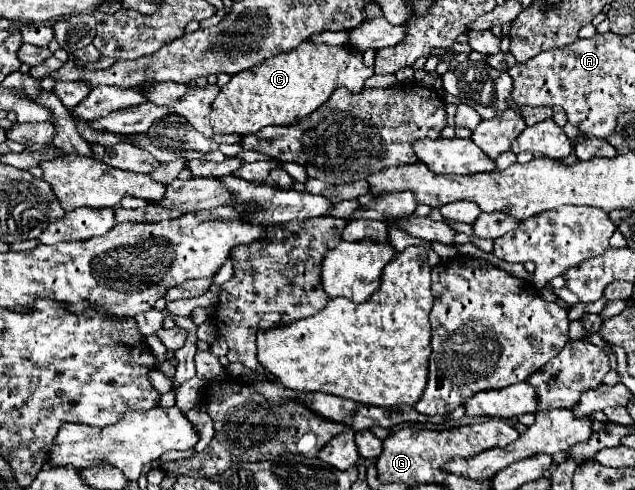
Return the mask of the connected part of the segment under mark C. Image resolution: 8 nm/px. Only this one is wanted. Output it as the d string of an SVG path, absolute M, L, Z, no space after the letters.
M301 42L295 50L267 58L261 64L231 76L213 102L211 126L219 134L251 134L269 124L289 126L315 112L335 88L345 86L351 92L361 92L363 82L373 76L375 50L355 52L349 46Z

